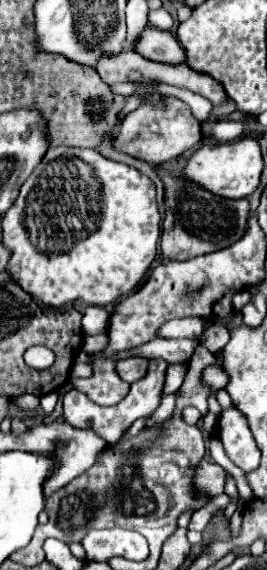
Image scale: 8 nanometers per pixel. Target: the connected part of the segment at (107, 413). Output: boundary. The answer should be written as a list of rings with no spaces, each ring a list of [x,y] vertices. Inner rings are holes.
[[[150,358],[146,376],[140,378],[140,380],[136,380],[136,382],[130,386],[128,396],[126,396],[120,404],[110,406],[110,408],[98,406],[96,402],[88,400],[88,396],[82,394],[80,390],[72,389],[72,392],[68,392],[62,399],[64,420],[66,420],[68,424],[76,426],[76,428],[92,428],[94,432],[100,432],[100,436],[104,436],[104,440],[106,440],[108,444],[114,444],[114,442],[118,442],[118,438],[130,428],[132,422],[136,422],[138,418],[148,418],[148,416],[160,406],[166,370],[168,370],[168,362],[166,362],[166,360],[162,360],[162,358]]]

